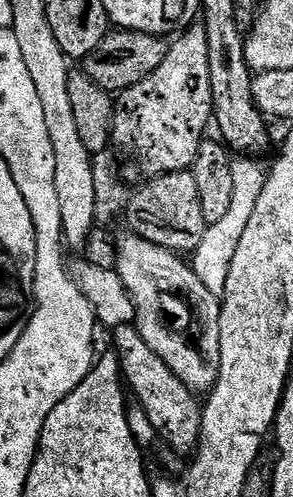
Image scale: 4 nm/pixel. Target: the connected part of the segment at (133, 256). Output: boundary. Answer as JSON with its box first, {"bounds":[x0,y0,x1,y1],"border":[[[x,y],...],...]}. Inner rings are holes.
{"bounds":[114,234,221,394],"border":[[[134,234],[119,236],[115,254],[114,271],[118,272],[125,290],[130,294],[135,307],[134,325],[138,328],[141,338],[149,342],[153,354],[185,382],[185,386],[196,394],[210,393],[211,387],[217,382],[217,374],[221,368],[221,300],[205,290],[201,278],[191,269],[190,263],[182,255],[176,254],[149,242]]]}

